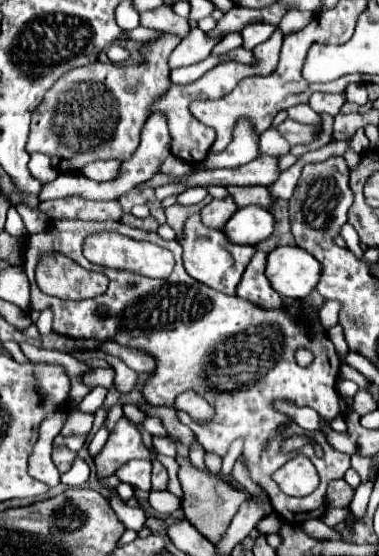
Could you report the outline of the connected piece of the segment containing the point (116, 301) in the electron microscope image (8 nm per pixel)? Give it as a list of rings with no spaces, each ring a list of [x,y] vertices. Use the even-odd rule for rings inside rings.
[[[52,222],[48,232],[28,236],[24,260],[24,270],[30,278],[32,288],[30,308],[44,310],[46,306],[50,306],[54,310],[54,332],[60,334],[62,330],[62,334],[70,338],[104,338],[152,356],[156,360],[156,366],[142,386],[142,396],[148,404],[172,406],[178,394],[194,390],[204,400],[208,400],[210,406],[214,406],[216,420],[212,420],[210,426],[200,426],[184,412],[178,412],[178,418],[182,424],[192,428],[198,442],[208,452],[214,452],[224,458],[228,454],[230,444],[236,438],[242,438],[242,458],[250,478],[268,492],[274,510],[286,522],[302,524],[306,518],[324,516],[326,486],[330,480],[344,476],[344,472],[350,468],[350,456],[334,450],[322,430],[300,428],[290,416],[278,412],[274,408],[274,402],[286,400],[294,406],[310,406],[320,414],[322,424],[330,426],[330,422],[336,416],[344,416],[340,408],[340,396],[336,392],[340,360],[322,328],[316,338],[310,338],[304,326],[288,318],[288,306],[296,300],[284,300],[284,308],[280,310],[262,310],[238,296],[220,294],[188,276],[188,272],[182,266],[182,248],[176,240],[164,240],[156,232],[134,230],[122,226],[120,222]],[[98,232],[118,232],[130,238],[148,240],[162,248],[168,248],[174,254],[176,266],[172,274],[162,280],[144,278],[138,274],[122,274],[118,270],[104,268],[104,274],[110,278],[108,290],[100,298],[92,300],[64,302],[60,298],[44,294],[36,284],[36,266],[42,260],[42,256],[56,250],[84,268],[98,270],[98,266],[90,264],[82,254],[84,240]],[[100,308],[106,308],[108,316],[100,316]],[[300,348],[314,354],[310,366],[298,366],[296,352]],[[296,434],[312,436],[324,448],[322,458],[316,458],[310,452],[310,460],[320,474],[320,486],[306,498],[292,498],[280,492],[276,482],[272,482],[274,470],[278,470],[296,454],[282,452],[282,442]]]

